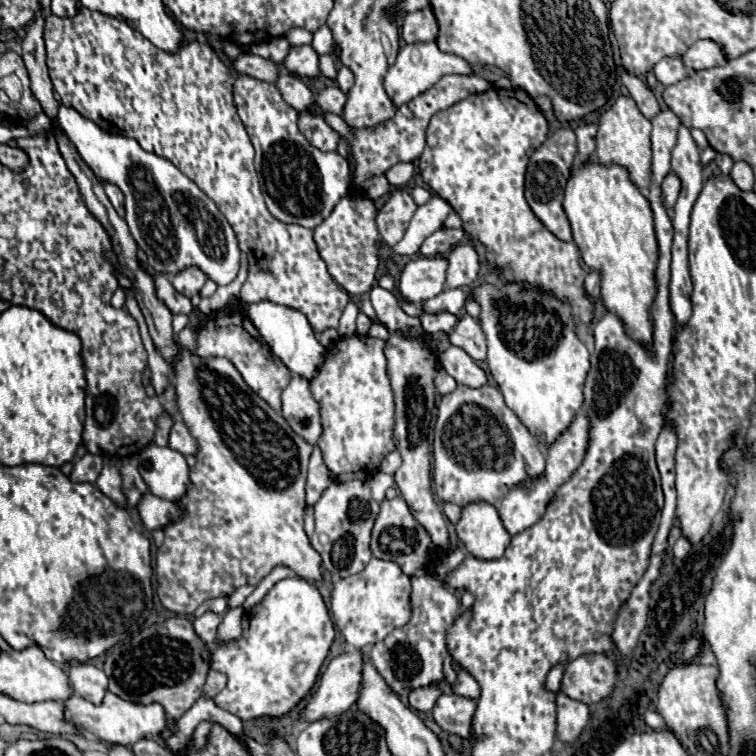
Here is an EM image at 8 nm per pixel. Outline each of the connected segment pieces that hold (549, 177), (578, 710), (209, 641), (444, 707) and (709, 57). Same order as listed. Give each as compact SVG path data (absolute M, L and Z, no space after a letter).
M562 127L554 131L530 157L528 169L526 169L526 185L524 185L524 195L534 211L534 215L544 223L544 227L554 233L562 241L572 241L572 229L568 223L568 217L564 215L562 209L562 197L564 197L564 187L566 181L572 175L572 165L576 157L576 135L572 129Z
M556 693L556 737L576 739L590 719L586 703L568 699L564 693Z
M206 611L202 617L198 617L198 619L194 621L194 631L198 633L200 639L204 639L204 643L206 643L208 649L210 649L210 653L216 651L216 647L218 647L218 645L214 643L214 637L216 637L216 629L218 629L220 621L222 621L222 615L212 613L212 611Z
M452 693L452 695L438 697L436 709L432 709L432 715L442 731L468 737L474 711L476 711L474 699L464 699Z
M700 39L684 53L684 65L688 69L708 69L724 63L726 57L722 53L722 47L712 39Z

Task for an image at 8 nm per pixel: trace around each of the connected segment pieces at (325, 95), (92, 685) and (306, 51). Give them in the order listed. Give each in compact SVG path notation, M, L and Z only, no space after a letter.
M326 87L316 95L316 103L324 113L342 115L342 109L346 105L346 93L340 87Z
M82 663L82 665L74 665L68 669L70 675L70 683L74 693L78 693L80 697L84 697L86 701L100 705L106 691L108 691L108 677L104 675L102 669L90 665L90 663Z
M300 45L300 47L290 47L284 67L300 77L314 77L320 73L318 67L318 53L310 45Z

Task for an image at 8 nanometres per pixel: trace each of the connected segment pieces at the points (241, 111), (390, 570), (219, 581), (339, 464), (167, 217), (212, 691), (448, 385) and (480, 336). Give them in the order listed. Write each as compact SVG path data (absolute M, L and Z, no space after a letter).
M238 75L234 79L234 105L256 151L254 167L268 211L282 223L296 223L308 229L318 227L350 191L352 177L348 161L336 151L324 153L312 147L300 135L296 127L298 111L284 103L274 83Z
M372 557L360 573L344 577L338 583L334 583L332 615L336 627L342 631L342 635L352 647L362 649L366 645L372 645L384 639L388 633L392 633L394 627L402 627L404 623L408 623L412 614L411 607L408 607L410 591L410 577L404 575L396 563Z
M180 347L172 363L170 383L176 393L178 413L198 441L198 453L196 465L190 469L192 487L180 499L186 515L164 529L164 543L156 555L156 593L164 609L190 615L206 599L228 597L246 583L258 585L276 565L290 567L302 579L318 581L322 577L320 555L312 549L302 527L306 507L304 483L312 445L300 439L286 419L272 411L272 407L244 383L242 375L228 359L198 357L186 347Z
M352 335L342 337L330 345L326 351L324 363L318 369L318 375L310 381L310 389L314 399L322 405L322 427L324 433L318 441L324 463L336 481L346 479L370 479L378 473L382 459L396 449L392 429L394 429L394 391L390 387L390 379L386 373L386 357L384 357L384 341L374 339L370 335Z
M60 105L58 125L76 145L94 175L118 185L124 193L124 219L138 247L148 255L148 265L154 271L176 273L180 267L196 263L216 285L228 285L236 279L240 267L236 235L214 201L210 201L194 181L180 173L168 159L144 151L136 139L108 133L72 107Z
M210 671L208 673L208 679L206 679L206 685L204 685L204 695L208 697L214 697L216 693L220 693L224 689L224 673L218 673L218 671Z
M438 365L438 369L436 369L434 387L436 387L436 393L440 393L440 395L446 395L448 391L454 391L454 387L456 387L456 381L444 371L442 365Z
M462 315L458 325L454 327L454 333L450 335L452 345L464 349L472 359L482 361L486 359L486 339L476 319L470 315Z

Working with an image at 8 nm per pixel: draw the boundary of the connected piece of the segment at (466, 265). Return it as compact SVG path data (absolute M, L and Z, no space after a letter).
M456 245L450 251L448 259L448 271L446 271L446 289L454 287L468 287L474 283L480 263L478 255L472 245Z

